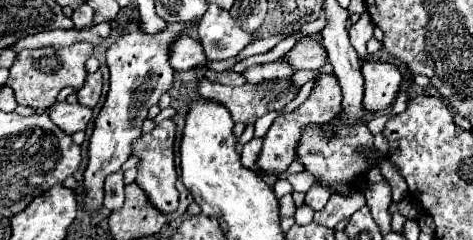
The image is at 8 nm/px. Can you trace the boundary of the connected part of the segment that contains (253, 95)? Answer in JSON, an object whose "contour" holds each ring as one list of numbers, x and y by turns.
{"contour":[[197,77,197,95,199,99,209,99,221,103,233,117,235,123,255,123,261,115,267,113,269,103,273,103,279,95,291,89,293,79,269,79,257,85,243,87,225,87,221,83,207,81,205,77]]}

